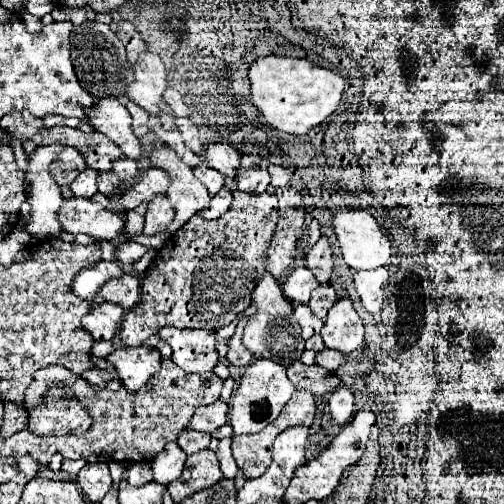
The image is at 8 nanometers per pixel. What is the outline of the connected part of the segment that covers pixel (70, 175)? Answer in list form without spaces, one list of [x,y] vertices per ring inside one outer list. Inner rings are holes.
[[[66,147],[60,151],[58,159],[50,165],[50,175],[54,177],[54,181],[58,185],[70,185],[70,181],[76,179],[78,173],[84,171],[84,159],[80,159],[80,153],[76,153],[76,149]]]

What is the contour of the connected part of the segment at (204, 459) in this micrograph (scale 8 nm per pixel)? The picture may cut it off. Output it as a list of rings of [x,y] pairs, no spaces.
[[[204,449],[186,459],[182,475],[176,481],[172,481],[172,485],[168,485],[168,491],[174,503],[180,503],[184,497],[196,491],[202,491],[206,487],[212,487],[220,479],[222,479],[222,471],[220,471],[216,453],[210,449]]]

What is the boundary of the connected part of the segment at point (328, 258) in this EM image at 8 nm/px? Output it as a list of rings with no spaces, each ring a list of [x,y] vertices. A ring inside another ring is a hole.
[[[320,237],[320,241],[308,251],[306,255],[306,267],[314,273],[318,283],[328,283],[332,275],[332,249],[326,237]]]

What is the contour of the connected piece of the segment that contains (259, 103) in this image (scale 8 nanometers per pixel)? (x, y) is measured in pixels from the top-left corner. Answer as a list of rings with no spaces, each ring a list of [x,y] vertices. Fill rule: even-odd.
[[[278,55],[256,59],[248,69],[248,79],[252,103],[260,109],[266,123],[290,135],[306,135],[310,129],[318,127],[328,113],[338,109],[344,89],[344,77],[336,71],[324,69],[306,59]]]

